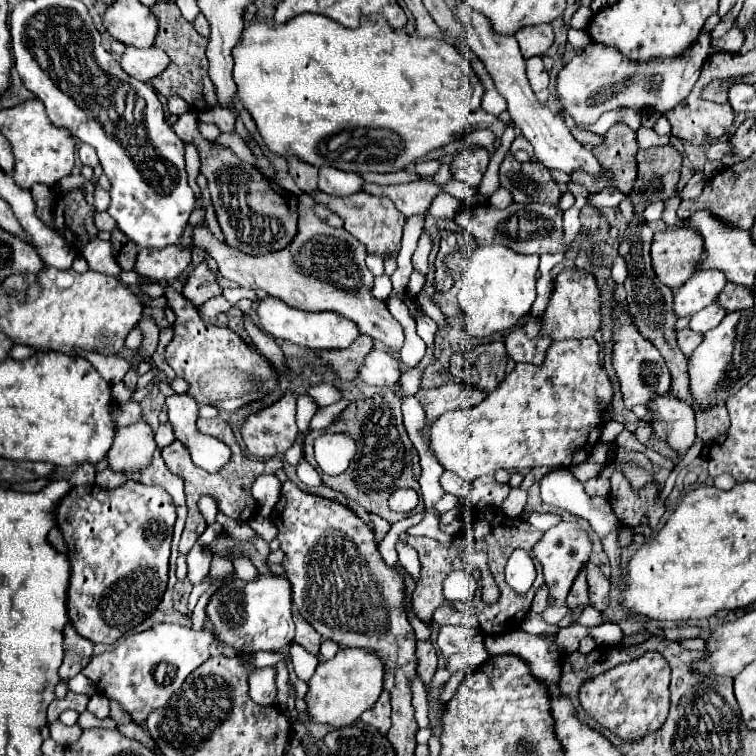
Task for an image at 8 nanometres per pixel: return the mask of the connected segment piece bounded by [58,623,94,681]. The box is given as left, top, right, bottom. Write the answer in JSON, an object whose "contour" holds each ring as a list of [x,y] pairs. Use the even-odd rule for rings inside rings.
{"contour":[[[70,623],[64,629],[64,661],[58,669],[58,675],[62,681],[72,679],[74,675],[78,675],[90,661],[92,657],[92,647],[94,643],[82,639],[74,627],[70,627]]]}

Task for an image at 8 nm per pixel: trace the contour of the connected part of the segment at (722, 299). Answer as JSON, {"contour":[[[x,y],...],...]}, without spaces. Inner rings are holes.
{"contour":[[[726,283],[722,293],[718,293],[718,297],[716,297],[716,303],[720,307],[724,307],[726,313],[732,313],[732,311],[742,311],[742,309],[754,307],[754,297],[746,287]]]}

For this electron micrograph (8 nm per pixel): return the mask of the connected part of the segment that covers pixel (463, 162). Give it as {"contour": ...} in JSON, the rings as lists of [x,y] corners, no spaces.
{"contour":[[[482,147],[472,149],[468,153],[460,153],[460,155],[454,157],[454,161],[450,165],[452,177],[468,183],[470,187],[478,187],[484,171],[488,167],[488,161],[490,161],[490,153]]]}

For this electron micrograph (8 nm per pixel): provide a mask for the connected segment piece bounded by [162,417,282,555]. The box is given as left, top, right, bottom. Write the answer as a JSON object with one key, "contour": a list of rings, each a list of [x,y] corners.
{"contour":[[[214,417],[214,419],[200,419],[198,421],[198,429],[206,435],[212,435],[220,441],[224,441],[230,449],[232,449],[232,457],[230,461],[226,463],[226,467],[222,467],[218,473],[210,475],[198,467],[194,467],[194,463],[190,463],[190,457],[186,455],[186,449],[182,447],[182,443],[174,441],[170,443],[168,447],[162,449],[162,459],[166,463],[166,467],[178,475],[182,481],[184,481],[184,491],[186,491],[186,497],[188,497],[188,519],[186,519],[186,527],[182,531],[182,539],[180,539],[180,545],[178,545],[178,551],[180,555],[188,555],[188,551],[192,549],[192,545],[196,543],[196,537],[200,537],[198,533],[204,531],[204,517],[202,513],[198,511],[198,499],[202,495],[208,495],[212,497],[216,503],[218,503],[218,511],[236,519],[236,521],[250,521],[254,515],[256,515],[256,503],[254,503],[254,497],[250,495],[250,487],[254,483],[254,479],[258,475],[264,475],[264,473],[274,473],[276,469],[282,467],[282,461],[280,459],[248,459],[244,457],[242,449],[238,447],[234,435],[232,435],[232,429],[226,421],[222,421],[220,417]]]}

